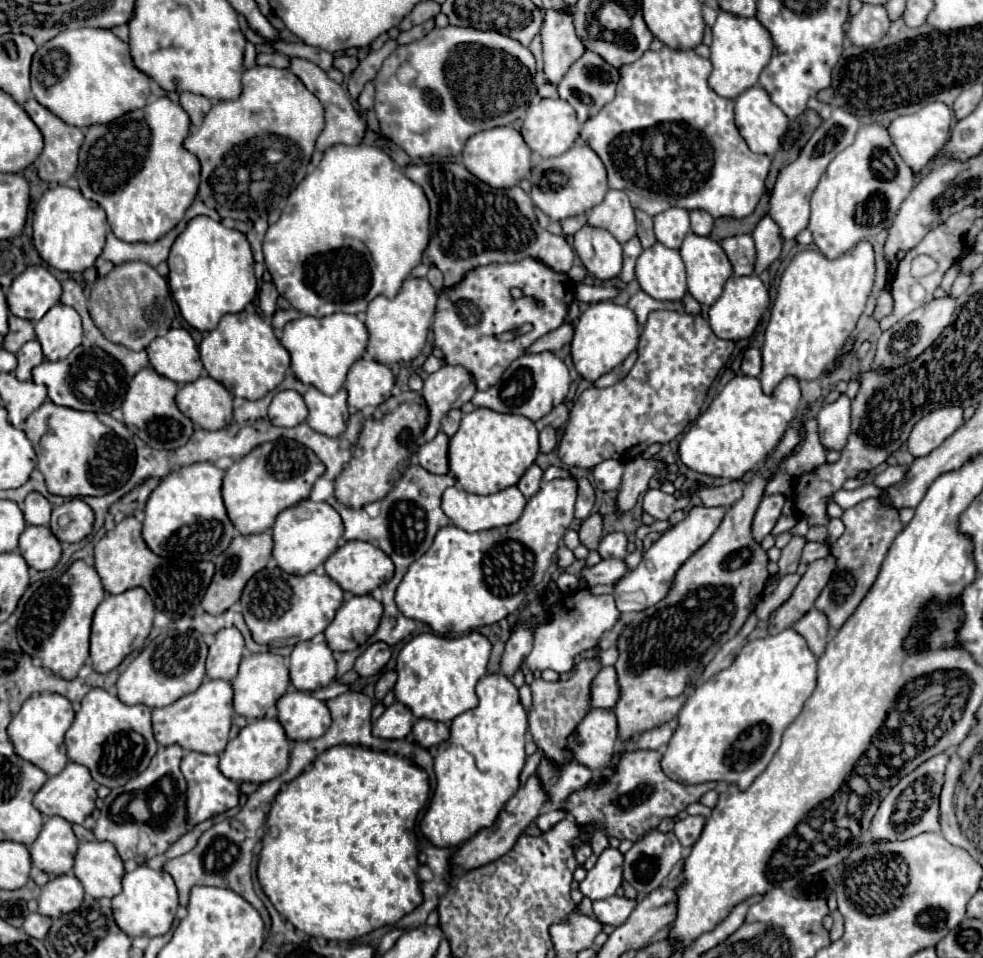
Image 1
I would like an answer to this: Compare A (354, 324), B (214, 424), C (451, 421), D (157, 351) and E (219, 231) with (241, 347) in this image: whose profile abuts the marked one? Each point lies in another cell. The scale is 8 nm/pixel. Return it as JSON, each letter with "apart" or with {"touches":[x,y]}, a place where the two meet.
{"A":{"touches":[286,350]},"B":{"touches":[220,384]},"C":"apart","D":{"touches":[200,359]},"E":{"touches":[222,317]}}

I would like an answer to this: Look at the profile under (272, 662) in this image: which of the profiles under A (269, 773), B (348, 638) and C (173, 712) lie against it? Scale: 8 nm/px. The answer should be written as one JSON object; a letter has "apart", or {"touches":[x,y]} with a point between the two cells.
{"A":{"touches":[256,719]},"B":"apart","C":{"touches":[232,703]}}

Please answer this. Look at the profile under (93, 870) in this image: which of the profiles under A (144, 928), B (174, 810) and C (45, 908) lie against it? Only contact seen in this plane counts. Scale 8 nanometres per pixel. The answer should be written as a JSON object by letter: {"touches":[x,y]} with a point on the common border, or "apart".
{"A":{"touches":[121,887]},"B":{"touches":[114,847]},"C":{"touches":[79,881]}}

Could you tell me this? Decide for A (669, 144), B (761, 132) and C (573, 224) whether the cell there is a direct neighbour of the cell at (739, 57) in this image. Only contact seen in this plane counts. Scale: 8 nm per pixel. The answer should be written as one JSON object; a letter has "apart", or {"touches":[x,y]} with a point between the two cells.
{"A":{"touches":[712,88]},"B":{"touches":[746,90]},"C":"apart"}

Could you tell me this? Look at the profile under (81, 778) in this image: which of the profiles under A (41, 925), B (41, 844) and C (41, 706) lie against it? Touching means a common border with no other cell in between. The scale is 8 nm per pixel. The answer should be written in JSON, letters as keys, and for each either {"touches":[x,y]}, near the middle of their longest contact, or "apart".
{"A":"apart","B":{"touches":[61,817]},"C":{"touches":[60,771]}}

